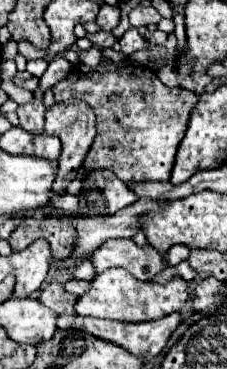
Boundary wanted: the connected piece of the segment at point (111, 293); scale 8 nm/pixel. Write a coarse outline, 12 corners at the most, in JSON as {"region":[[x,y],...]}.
{"region":[[123,268],[89,282],[75,310],[145,322],[181,310],[179,276],[165,284],[135,280]]}

